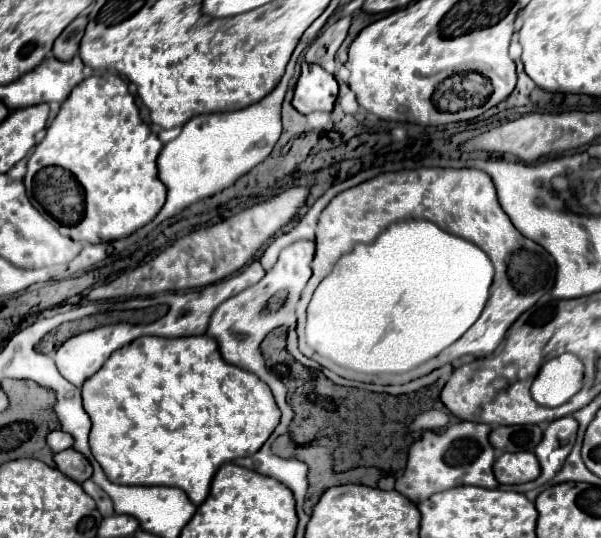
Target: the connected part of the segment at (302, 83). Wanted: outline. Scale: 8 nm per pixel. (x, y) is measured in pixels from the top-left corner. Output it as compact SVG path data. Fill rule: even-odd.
M303 64L301 76L295 86L293 106L301 114L333 112L339 94L337 80L317 64Z

